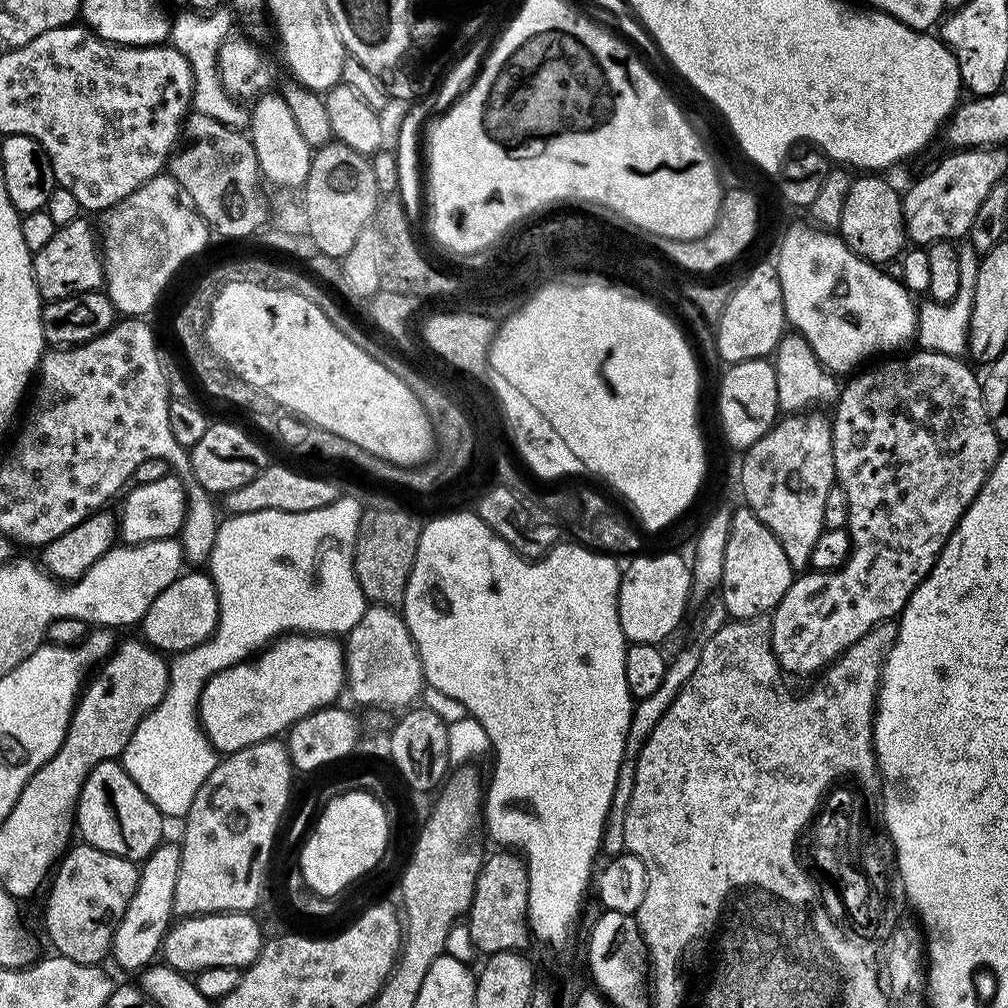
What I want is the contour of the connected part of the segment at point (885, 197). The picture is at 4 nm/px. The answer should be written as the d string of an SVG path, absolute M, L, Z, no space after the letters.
M860 174L850 186L850 194L846 194L846 206L842 206L842 218L838 235L846 246L864 260L877 266L884 266L887 260L901 255L906 248L904 230L904 201L901 193L880 174Z

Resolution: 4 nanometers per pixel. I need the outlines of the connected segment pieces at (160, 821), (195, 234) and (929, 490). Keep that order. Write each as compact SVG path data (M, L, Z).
M103 760L89 770L88 777L84 780L80 797L76 799L74 824L83 843L98 850L106 850L106 854L143 862L159 846L160 839L164 836L166 818L158 806L154 806L154 802L142 794L142 790L124 769L123 763Z
M170 174L156 176L134 194L99 213L98 243L104 262L104 288L117 313L144 318L160 300L172 275L208 244L210 229L182 199L180 185Z
M916 350L913 356L904 356L901 360L888 360L877 368L868 368L865 372L857 371L848 385L841 387L835 401L836 416L832 420L832 449L834 450L834 466L839 487L844 487L844 500L848 503L848 524L846 531L852 540L852 550L848 553L848 561L834 572L805 571L793 579L785 596L771 613L770 635L772 646L779 660L781 669L788 672L816 672L825 667L826 662L836 659L836 644L843 640L860 640L875 624L896 616L904 608L904 603L919 589L920 585L933 575L936 559L944 549L944 543L956 529L956 523L964 517L964 511L974 502L978 490L986 482L988 471L996 464L1002 451L1002 441L996 435L992 420L984 405L984 390L979 375L975 376L962 362L959 355L925 350Z

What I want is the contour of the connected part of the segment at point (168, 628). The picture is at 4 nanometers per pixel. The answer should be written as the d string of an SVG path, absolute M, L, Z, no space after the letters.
M200 570L188 571L170 582L170 586L166 586L166 590L162 590L162 594L150 602L150 610L146 610L142 621L143 639L164 654L185 652L187 648L198 646L216 631L220 607L216 601L216 587L212 585L212 577L203 571L200 573Z

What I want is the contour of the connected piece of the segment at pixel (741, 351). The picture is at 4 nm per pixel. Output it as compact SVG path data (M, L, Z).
M775 263L756 264L744 276L744 281L732 289L732 295L722 310L722 318L714 326L716 352L731 366L747 360L768 358L775 353L778 342L786 335L782 283Z

